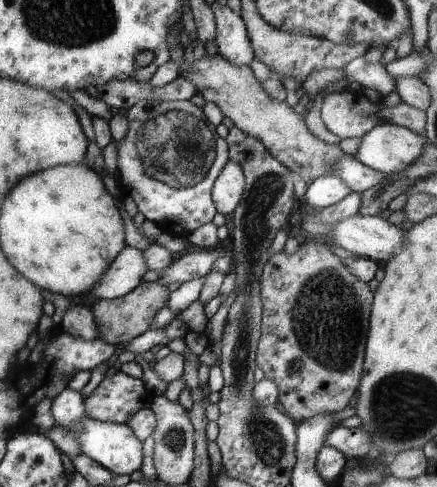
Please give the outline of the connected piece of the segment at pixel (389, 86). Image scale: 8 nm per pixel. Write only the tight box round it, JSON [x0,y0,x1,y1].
[343,57,395,97]

